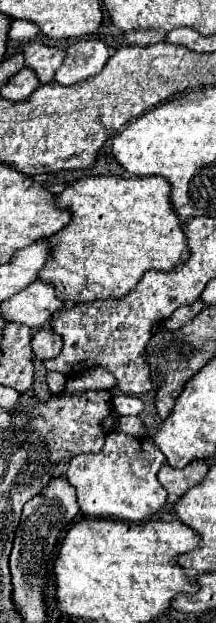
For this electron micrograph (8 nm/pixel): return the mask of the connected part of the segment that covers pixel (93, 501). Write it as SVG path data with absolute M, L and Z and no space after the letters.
M114 430L98 454L80 454L70 460L68 482L76 488L78 506L86 516L144 522L166 506L166 490L156 478L164 460L150 438L130 438Z

